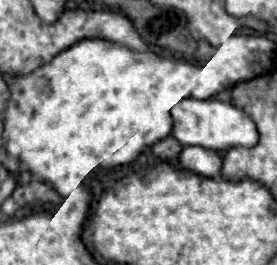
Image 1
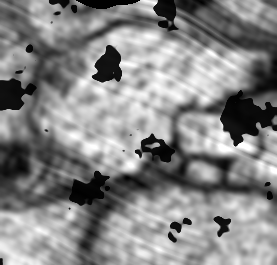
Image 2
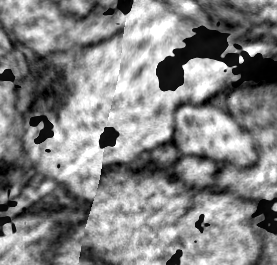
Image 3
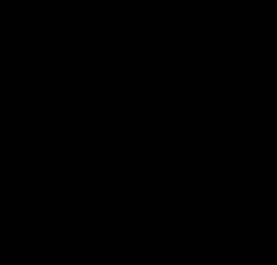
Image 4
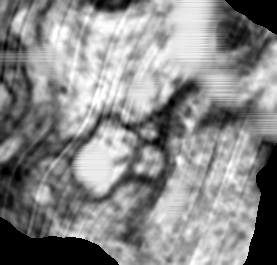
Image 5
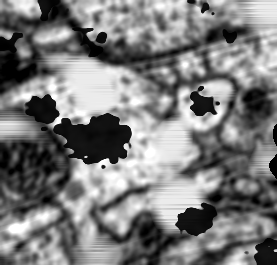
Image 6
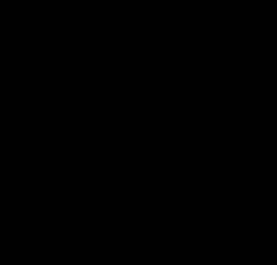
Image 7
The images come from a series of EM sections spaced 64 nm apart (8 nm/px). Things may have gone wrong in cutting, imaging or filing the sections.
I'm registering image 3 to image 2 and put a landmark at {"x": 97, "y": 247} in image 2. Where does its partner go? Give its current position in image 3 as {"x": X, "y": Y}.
{"x": 70, "y": 257}

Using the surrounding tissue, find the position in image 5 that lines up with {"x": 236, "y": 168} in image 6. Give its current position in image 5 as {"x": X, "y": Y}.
{"x": 25, "y": 152}

